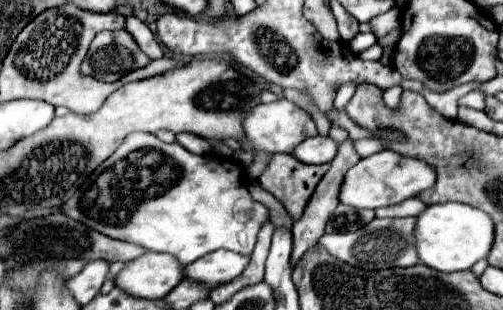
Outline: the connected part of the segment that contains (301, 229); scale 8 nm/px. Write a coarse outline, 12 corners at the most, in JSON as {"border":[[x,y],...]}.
{"border":[[338,148],[302,218],[292,226],[292,264],[324,234],[338,190],[360,156]]}

